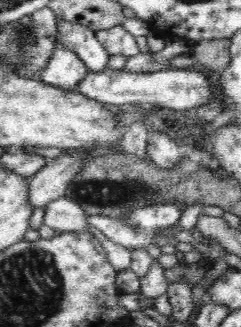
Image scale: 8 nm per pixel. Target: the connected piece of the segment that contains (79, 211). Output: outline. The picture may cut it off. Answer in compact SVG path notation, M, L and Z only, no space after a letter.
M65 196L52 200L44 209L43 221L57 232L88 231L87 213L79 202Z

